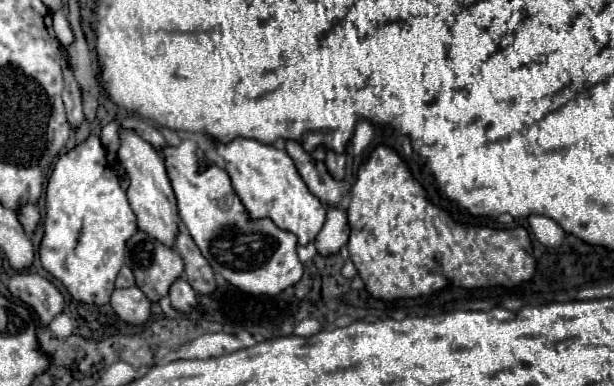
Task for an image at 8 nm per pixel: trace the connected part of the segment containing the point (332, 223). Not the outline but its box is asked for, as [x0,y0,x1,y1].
[315,207,349,257]

